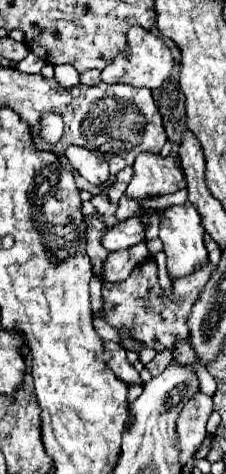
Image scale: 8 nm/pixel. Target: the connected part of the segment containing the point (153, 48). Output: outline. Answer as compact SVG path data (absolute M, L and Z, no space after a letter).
M133 26L127 34L127 52L129 56L121 56L117 54L111 62L111 66L107 66L101 72L101 80L105 84L131 84L137 88L149 88L155 90L163 84L163 80L171 74L173 70L173 58L171 58L171 50L167 48L167 44L151 34L149 30L143 30L141 26Z

